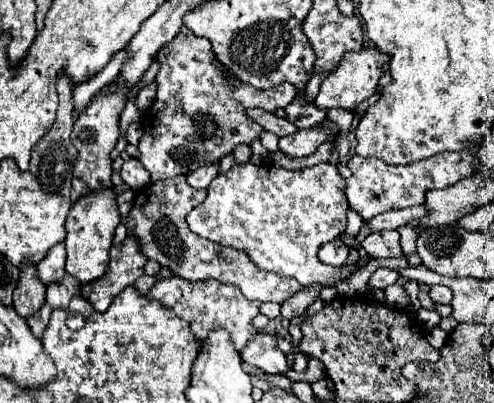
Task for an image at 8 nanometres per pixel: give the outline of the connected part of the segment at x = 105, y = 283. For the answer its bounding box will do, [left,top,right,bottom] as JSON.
[82,234,148,312]

